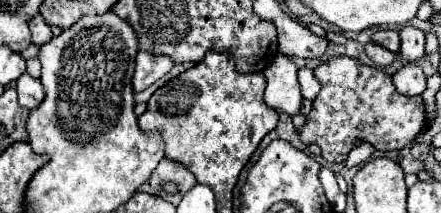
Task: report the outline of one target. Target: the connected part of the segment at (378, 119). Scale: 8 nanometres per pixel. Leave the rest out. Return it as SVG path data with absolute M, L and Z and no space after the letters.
M335 56L331 58L329 62L321 64L315 68L315 76L317 80L323 84L319 96L315 98L313 102L313 110L307 118L307 126L301 132L301 140L309 146L313 142L317 142L323 150L323 158L327 162L342 163L348 157L355 140L365 140L369 144L373 144L377 150L391 150L391 146L395 146L395 118L397 116L397 108L399 108L399 138L397 138L397 148L393 150L403 150L405 146L409 146L423 130L425 126L425 102L421 96L403 96L403 94L397 94L397 88L391 80L389 74L381 72L379 68L371 68L371 66L365 66L361 64L359 60L355 58L349 58L349 56Z

